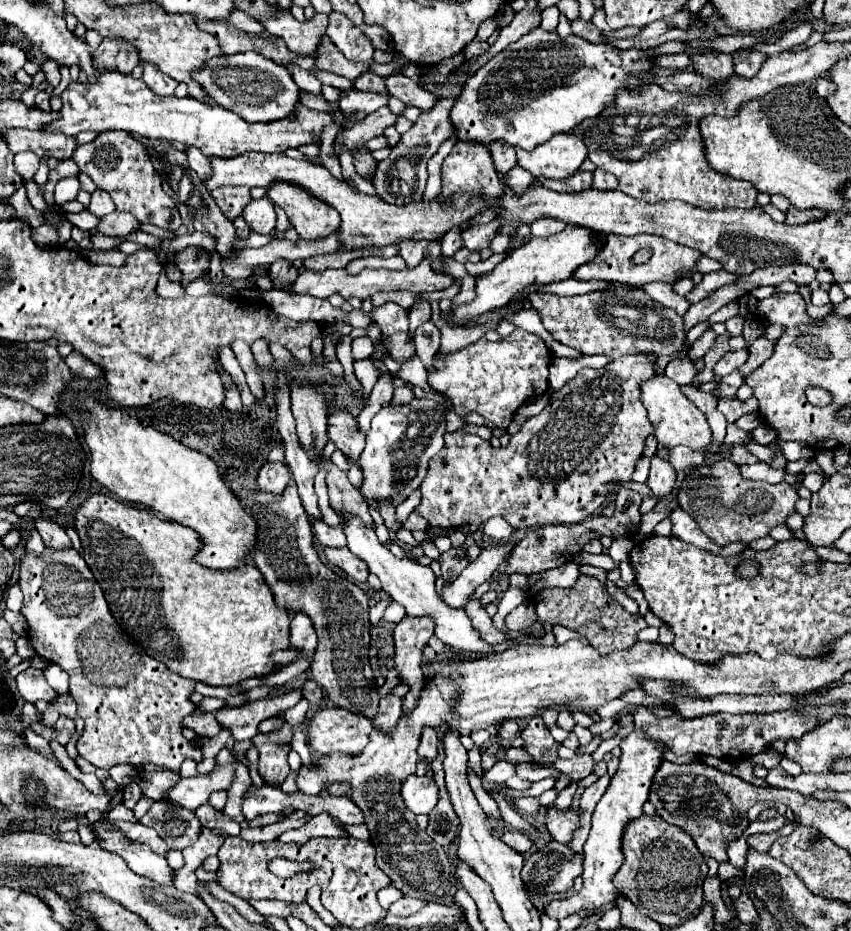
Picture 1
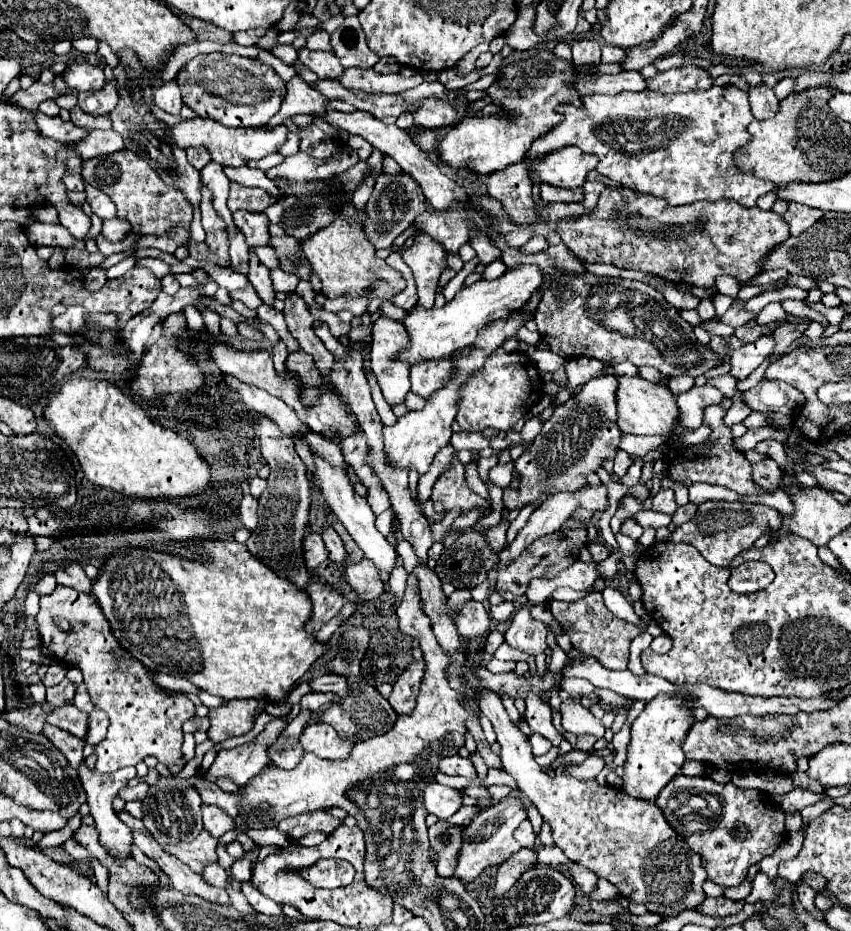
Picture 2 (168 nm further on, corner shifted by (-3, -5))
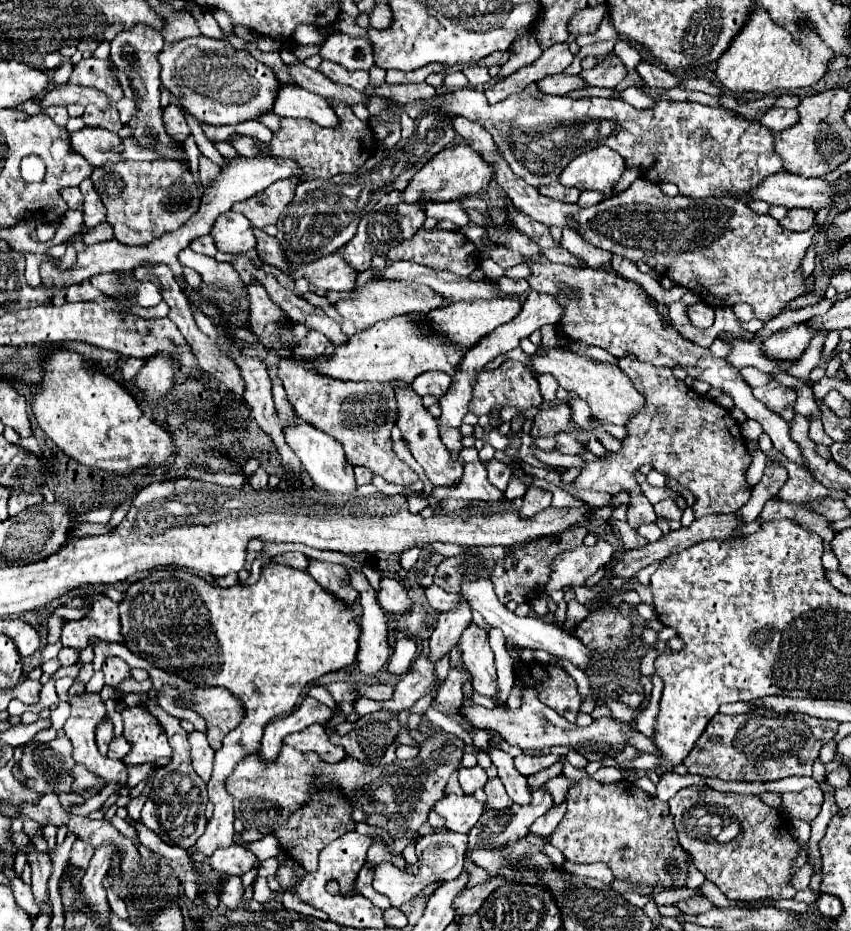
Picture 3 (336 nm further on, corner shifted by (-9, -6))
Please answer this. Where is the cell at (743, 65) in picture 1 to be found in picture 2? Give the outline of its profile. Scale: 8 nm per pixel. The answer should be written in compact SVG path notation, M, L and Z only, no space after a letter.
M756 84L748 86L748 96L750 96L750 108L754 118L770 118L778 110L778 98L774 96L772 88L768 84Z

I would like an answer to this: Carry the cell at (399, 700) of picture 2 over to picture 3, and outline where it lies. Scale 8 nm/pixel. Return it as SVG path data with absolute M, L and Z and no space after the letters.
M460 601L452 611L440 613L438 625L430 637L430 647L428 647L428 655L432 661L438 661L440 655L448 653L458 643L470 619L472 619L472 613L470 613L468 601Z

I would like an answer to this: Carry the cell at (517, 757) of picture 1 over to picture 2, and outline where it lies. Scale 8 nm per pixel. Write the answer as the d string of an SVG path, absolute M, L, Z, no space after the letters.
M586 758L582 764L578 766L566 766L564 772L578 776L578 780L592 780L598 776L598 772L604 768L602 758Z

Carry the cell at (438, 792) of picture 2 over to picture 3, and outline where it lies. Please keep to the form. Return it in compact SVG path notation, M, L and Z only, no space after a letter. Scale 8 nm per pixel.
M446 795L436 803L436 813L446 819L450 831L470 833L484 813L484 803L476 801L472 795Z

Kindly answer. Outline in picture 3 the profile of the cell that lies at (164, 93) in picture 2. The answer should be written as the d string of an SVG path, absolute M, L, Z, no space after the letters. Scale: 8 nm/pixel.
M170 103L166 109L164 109L164 127L166 131L170 133L172 139L178 139L180 143L186 141L186 137L190 135L190 129L184 121L184 113L182 113L182 107L178 103Z

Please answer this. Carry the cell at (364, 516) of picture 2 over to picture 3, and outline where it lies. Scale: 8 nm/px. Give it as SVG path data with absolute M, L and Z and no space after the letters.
M294 413L294 421L280 421L282 431L286 435L286 443L292 447L292 451L300 457L302 467L308 471L312 481L330 493L354 493L356 491L356 481L354 481L354 465L346 459L346 453L342 445L326 435L324 431L318 431L314 425L306 423Z

